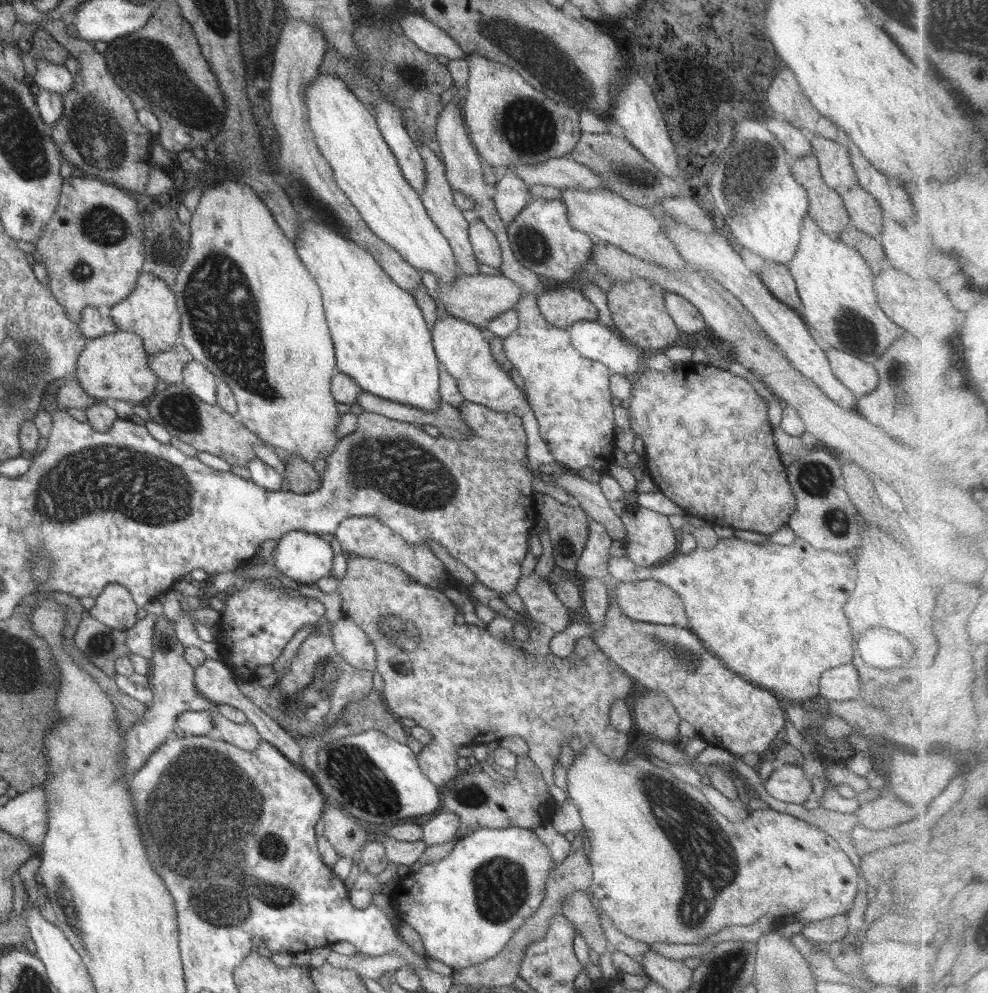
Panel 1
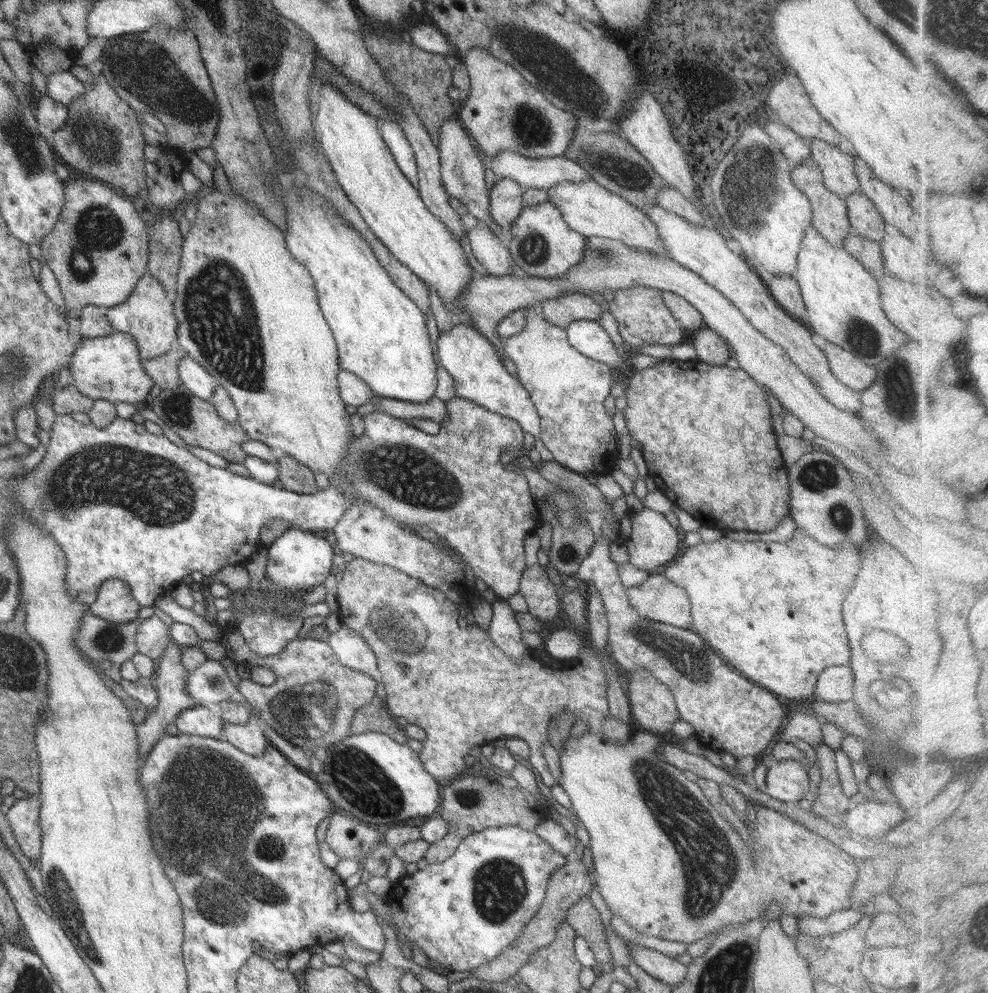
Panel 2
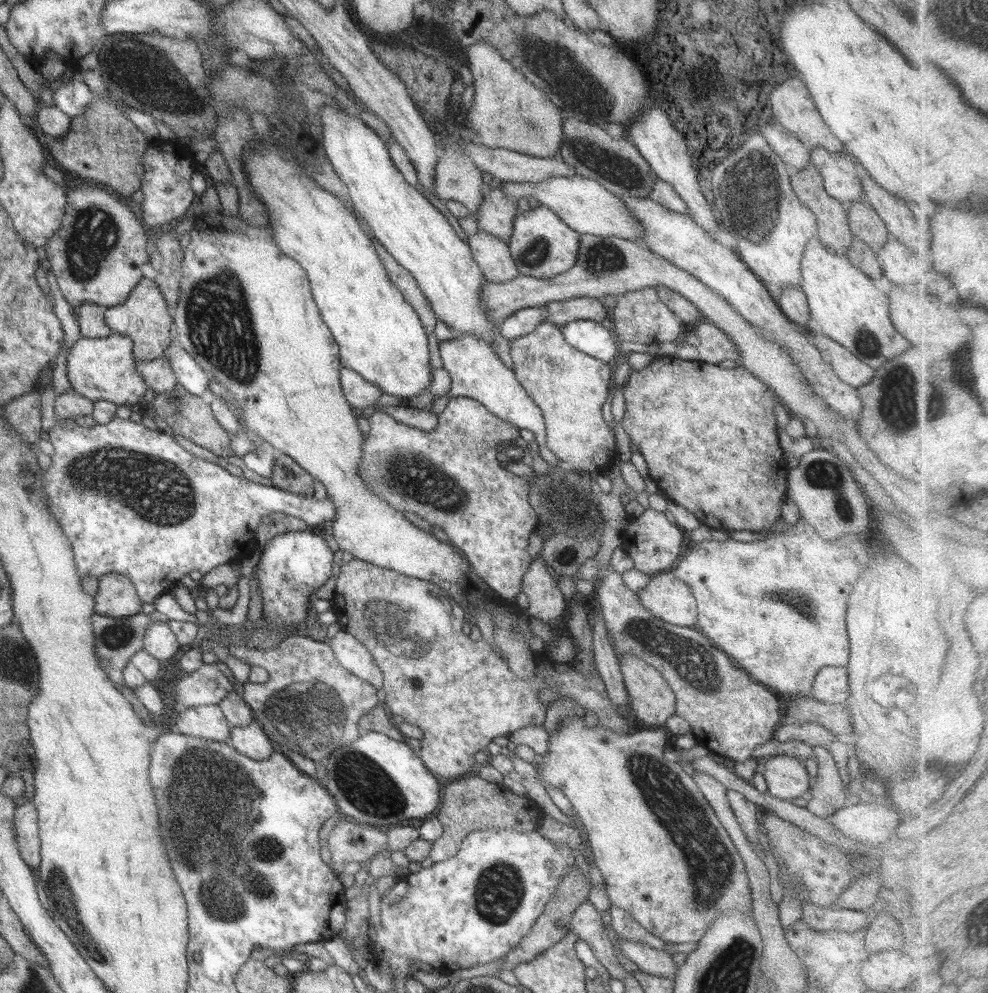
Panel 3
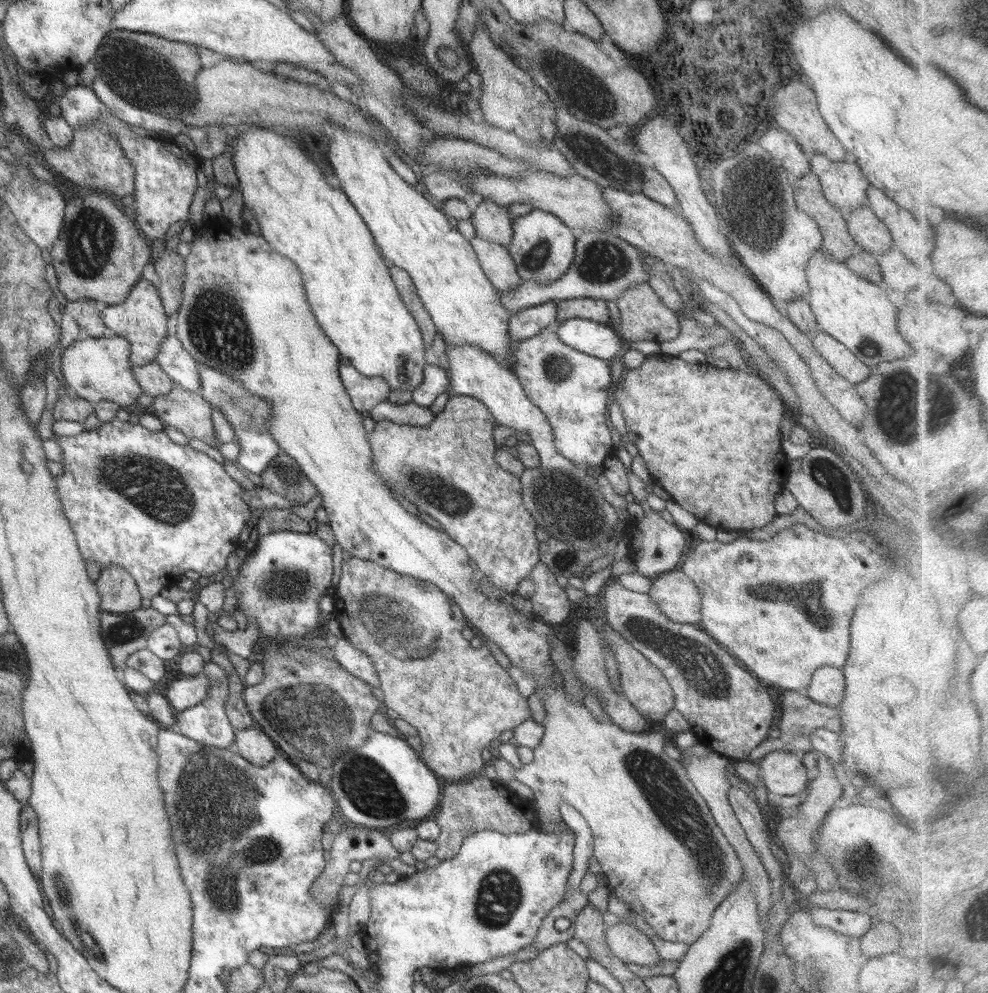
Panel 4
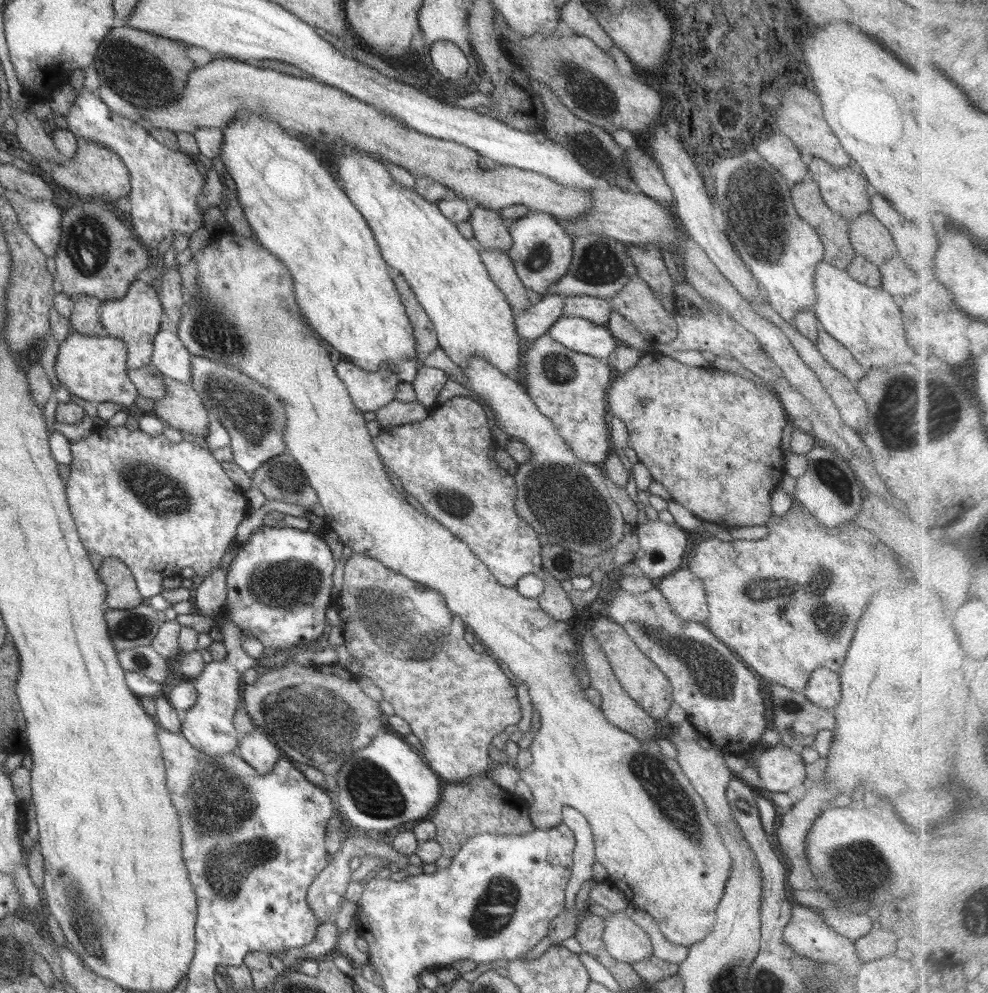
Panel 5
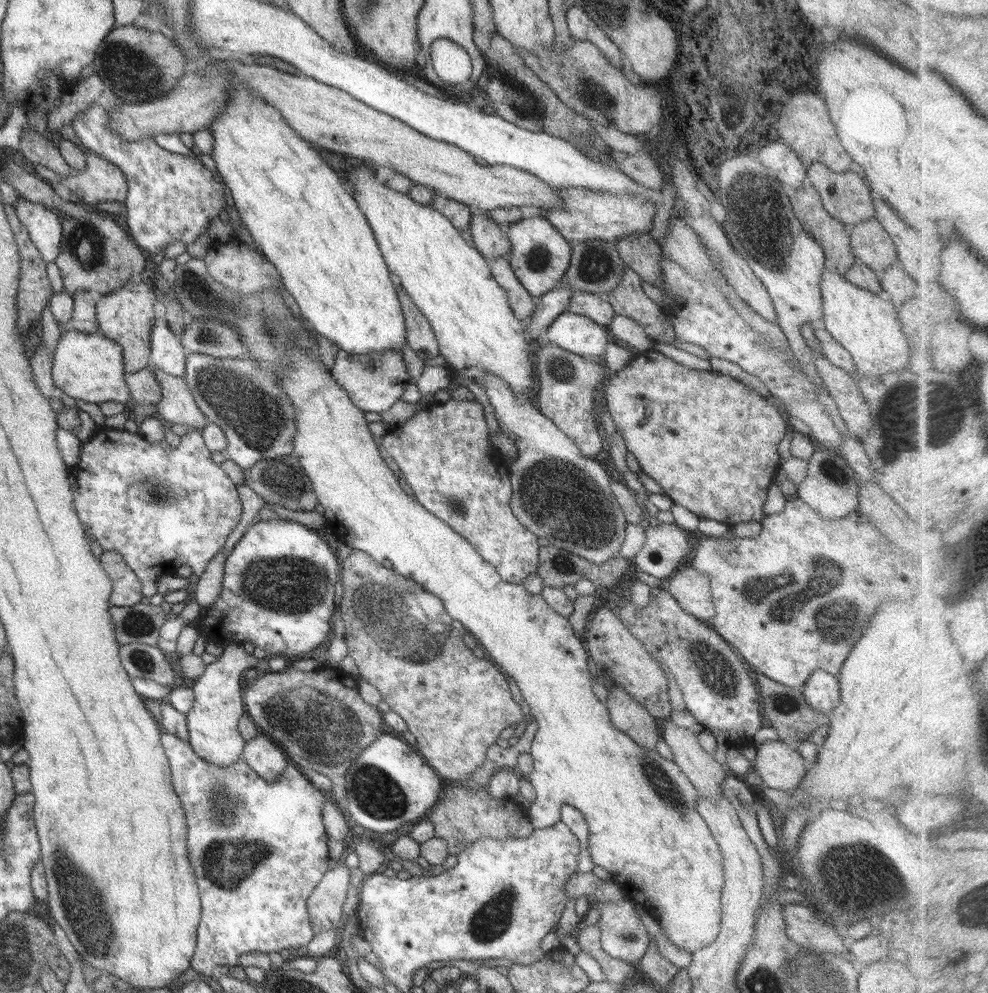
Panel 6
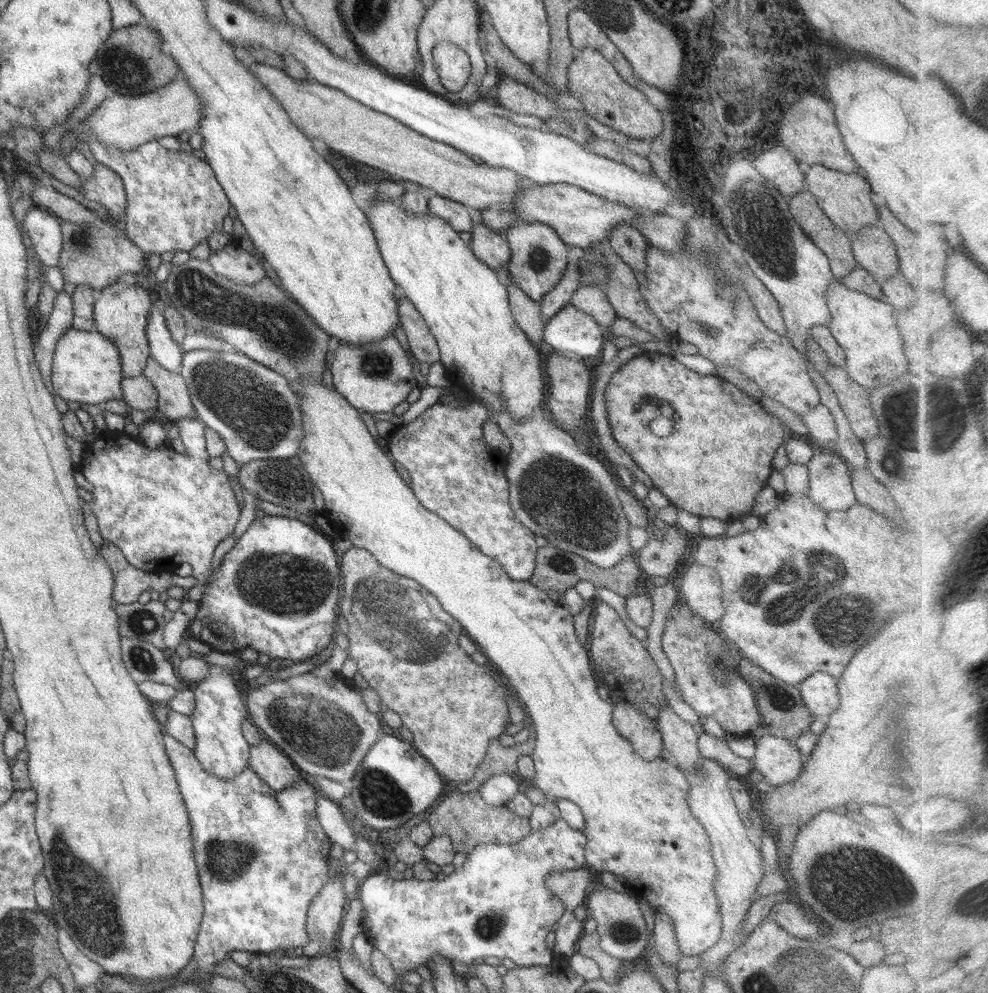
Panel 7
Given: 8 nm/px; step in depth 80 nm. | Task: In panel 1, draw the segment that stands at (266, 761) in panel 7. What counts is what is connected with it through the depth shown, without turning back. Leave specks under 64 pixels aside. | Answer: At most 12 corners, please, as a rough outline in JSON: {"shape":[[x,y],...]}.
{"shape":[[225,716],[213,717],[222,740],[254,752],[262,738],[248,720],[236,724]]}

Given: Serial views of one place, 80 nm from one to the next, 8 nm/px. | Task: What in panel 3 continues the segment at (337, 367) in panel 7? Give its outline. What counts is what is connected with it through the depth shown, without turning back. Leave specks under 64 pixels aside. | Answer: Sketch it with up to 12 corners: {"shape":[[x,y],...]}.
{"shape":[[351,368],[339,379],[352,408],[375,406],[383,390]]}

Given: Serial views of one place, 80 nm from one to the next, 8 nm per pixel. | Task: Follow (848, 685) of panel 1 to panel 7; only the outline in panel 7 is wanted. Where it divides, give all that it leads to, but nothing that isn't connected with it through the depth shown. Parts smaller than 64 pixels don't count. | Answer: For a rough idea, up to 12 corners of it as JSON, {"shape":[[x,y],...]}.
{"shape":[[816,672],[797,687],[818,716],[839,706],[837,679]]}

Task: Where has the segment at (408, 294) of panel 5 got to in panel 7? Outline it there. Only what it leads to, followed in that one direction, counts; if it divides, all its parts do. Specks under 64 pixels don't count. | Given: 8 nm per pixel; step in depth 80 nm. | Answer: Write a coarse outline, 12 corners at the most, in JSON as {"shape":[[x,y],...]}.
{"shape":[[397,303],[399,321],[412,356],[421,364],[439,362],[437,340],[414,303]]}

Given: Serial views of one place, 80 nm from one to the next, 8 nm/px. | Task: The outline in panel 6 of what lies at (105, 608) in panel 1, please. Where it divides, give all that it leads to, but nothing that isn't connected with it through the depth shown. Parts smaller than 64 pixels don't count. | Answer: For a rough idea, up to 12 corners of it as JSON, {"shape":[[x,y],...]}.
{"shape":[[118,552],[102,553],[112,580],[109,602],[117,607],[141,603],[142,582]]}

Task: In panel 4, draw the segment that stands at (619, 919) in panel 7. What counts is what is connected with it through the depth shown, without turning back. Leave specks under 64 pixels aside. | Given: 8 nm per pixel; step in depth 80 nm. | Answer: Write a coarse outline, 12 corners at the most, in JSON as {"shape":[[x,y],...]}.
{"shape":[[619,922],[605,934],[620,964],[653,967],[664,961],[649,936]]}

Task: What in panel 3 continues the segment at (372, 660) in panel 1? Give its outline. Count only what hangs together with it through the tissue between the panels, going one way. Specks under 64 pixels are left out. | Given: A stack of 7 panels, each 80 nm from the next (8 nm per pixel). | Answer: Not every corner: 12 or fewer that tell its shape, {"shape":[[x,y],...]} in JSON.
{"shape":[[346,630],[330,639],[336,660],[360,680],[383,688],[371,652]]}

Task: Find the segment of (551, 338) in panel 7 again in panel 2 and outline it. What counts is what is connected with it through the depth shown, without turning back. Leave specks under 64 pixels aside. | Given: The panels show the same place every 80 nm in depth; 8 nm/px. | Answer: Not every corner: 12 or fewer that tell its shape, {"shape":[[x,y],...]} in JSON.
{"shape":[[600,323],[565,328],[583,356],[618,373],[623,360]]}

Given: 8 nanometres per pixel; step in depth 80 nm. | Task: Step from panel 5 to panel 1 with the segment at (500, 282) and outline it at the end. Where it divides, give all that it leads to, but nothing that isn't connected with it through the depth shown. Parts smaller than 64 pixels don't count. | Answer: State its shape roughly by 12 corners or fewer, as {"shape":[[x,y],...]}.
{"shape":[[479,219],[469,227],[473,253],[482,264],[501,270],[496,235]]}

